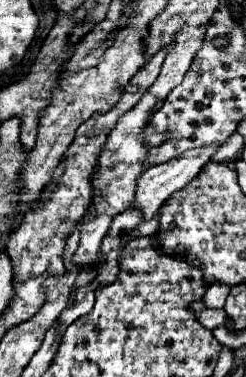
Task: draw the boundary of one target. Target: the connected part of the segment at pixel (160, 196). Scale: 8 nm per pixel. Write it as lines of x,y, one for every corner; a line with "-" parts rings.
211,143
211,145
205,145
205,147
197,147
197,149
189,149
185,153
181,153
177,159
171,159
163,165
155,165
155,167
149,167
149,171
145,171
139,181
137,181
137,189
135,189
135,201
133,201
133,209
139,209
141,211
141,219
143,221
149,221
157,211
159,207
165,203
165,199
179,191
181,187
185,187
199,171
201,167
217,153
217,149
221,147
223,143

